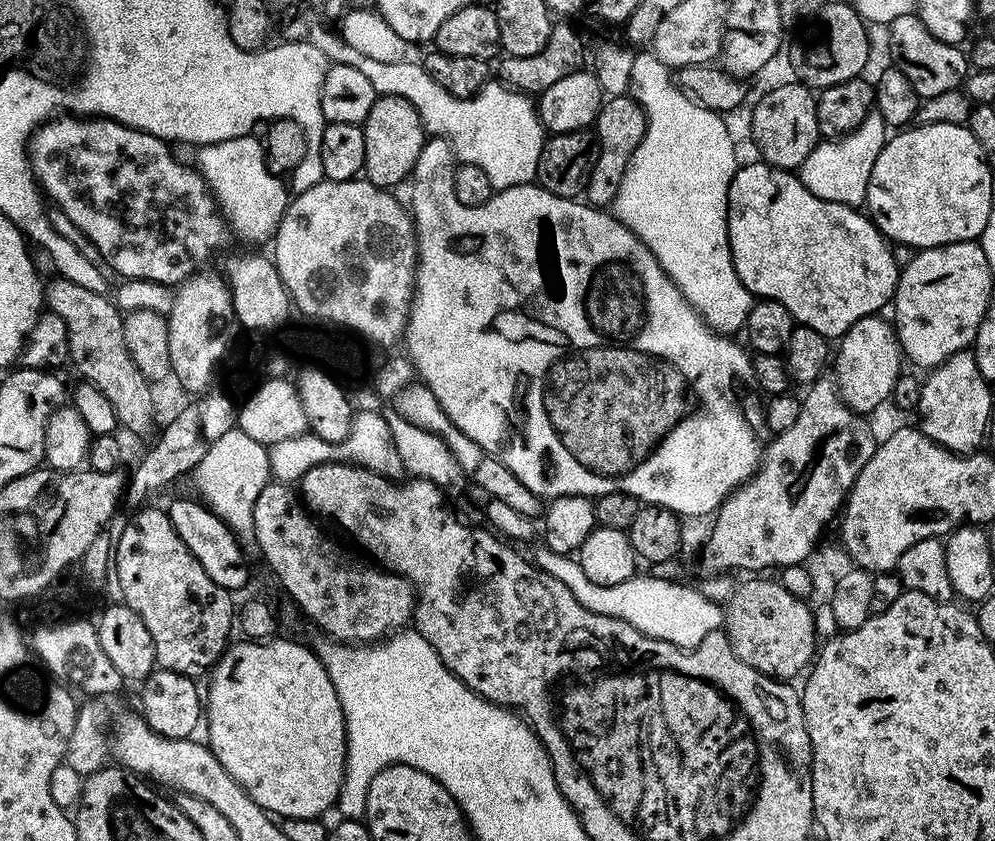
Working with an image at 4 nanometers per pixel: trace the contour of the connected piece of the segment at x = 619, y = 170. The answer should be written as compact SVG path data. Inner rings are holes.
M631 95L609 96L600 105L594 131L598 142L598 162L594 162L594 170L590 170L590 182L584 187L582 196L593 208L607 209L616 200L618 190L622 186L622 178L634 150L638 150L638 142L642 140L648 125L644 111Z

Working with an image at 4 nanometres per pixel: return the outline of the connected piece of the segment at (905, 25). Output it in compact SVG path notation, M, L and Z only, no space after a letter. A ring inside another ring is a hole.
M909 14L894 18L887 25L888 48L892 51L891 63L906 78L910 78L910 86L924 99L934 98L934 94L946 94L946 90L954 90L963 85L969 74L970 65L963 47L942 42L942 38L934 38L930 30L920 21L919 15Z

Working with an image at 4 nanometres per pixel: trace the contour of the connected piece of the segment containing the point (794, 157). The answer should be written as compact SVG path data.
M791 82L772 88L756 104L752 112L752 136L756 139L756 148L761 152L763 163L774 168L799 169L802 162L822 137L818 126L816 96L807 84Z

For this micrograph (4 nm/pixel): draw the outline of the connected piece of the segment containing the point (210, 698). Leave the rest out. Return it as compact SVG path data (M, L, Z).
M247 638L241 639L241 644L233 643L231 646L225 648L223 654L220 656L219 662L217 662L216 667L212 669L210 673L210 681L212 680L212 685L209 686L208 692L206 688L206 728L208 724L208 737L206 737L206 743L209 748L212 749L212 753L218 758L218 762L222 762L222 766L227 772L235 778L238 783L241 784L244 789L247 790L248 796L254 798L254 802L258 802L258 806L262 806L264 811L271 814L276 818L310 818L311 820L323 817L324 811L328 807L335 805L340 798L340 788L344 785L344 757L346 755L346 733L344 730L344 711L340 705L340 699L338 694L334 690L334 686L330 682L328 677L328 672L324 668L323 662L320 661L319 656L316 655L315 651L311 647L307 648L304 644L299 644L296 640L280 640L281 638L269 638L267 640L249 640Z

